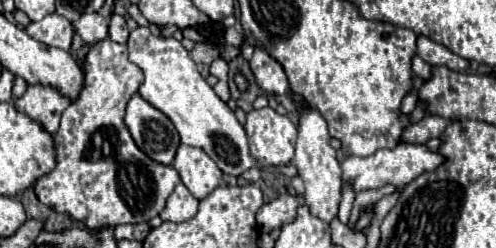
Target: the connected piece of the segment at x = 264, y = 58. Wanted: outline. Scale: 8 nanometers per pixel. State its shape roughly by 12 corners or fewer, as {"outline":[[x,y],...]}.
{"outline":[[255,49],[249,65],[259,89],[289,93],[283,67]]}

